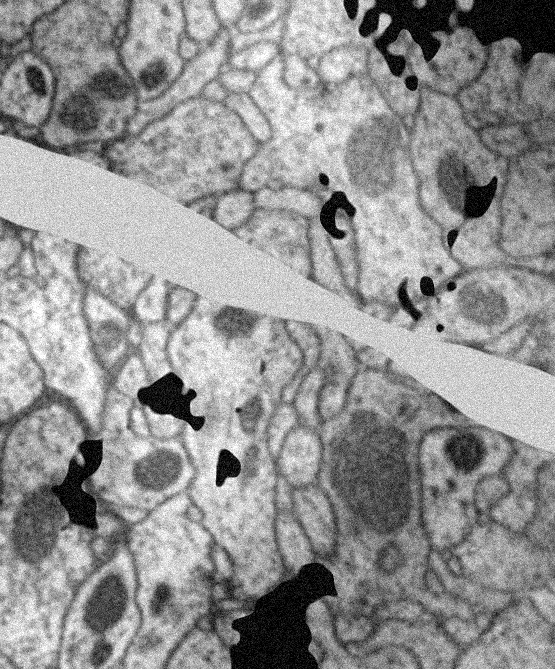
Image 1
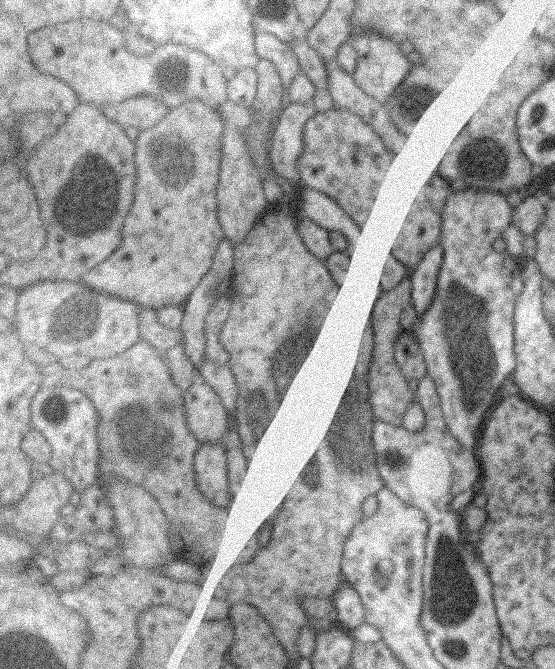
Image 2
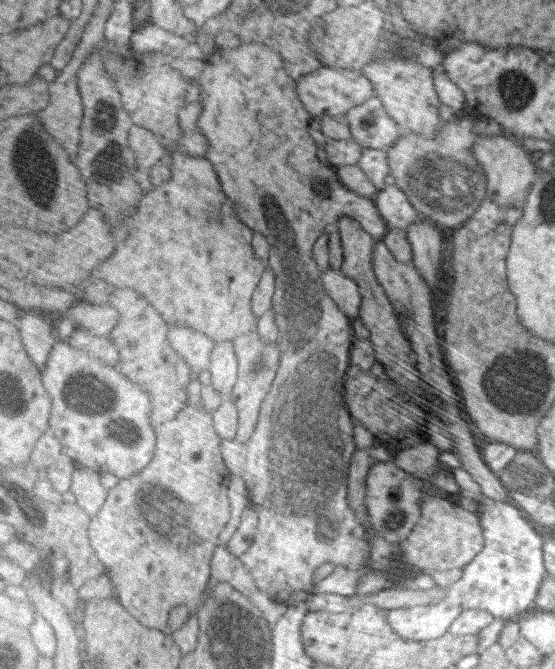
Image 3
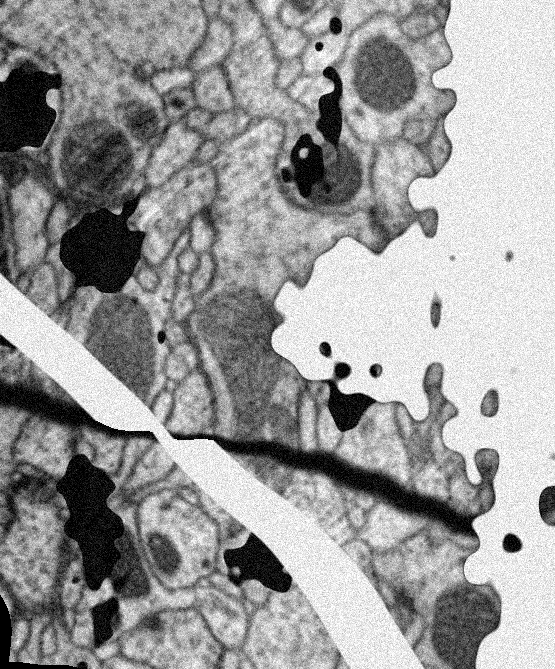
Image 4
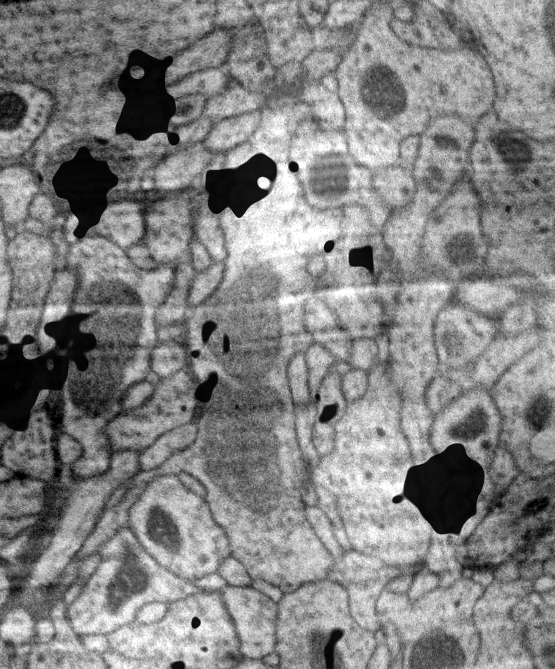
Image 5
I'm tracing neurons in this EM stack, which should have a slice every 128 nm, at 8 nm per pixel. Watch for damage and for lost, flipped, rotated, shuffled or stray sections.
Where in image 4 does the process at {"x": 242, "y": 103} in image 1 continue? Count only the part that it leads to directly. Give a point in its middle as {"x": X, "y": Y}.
{"x": 254, "y": 342}

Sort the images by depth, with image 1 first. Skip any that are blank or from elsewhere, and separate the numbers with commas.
1, 2, 4, 5, 3

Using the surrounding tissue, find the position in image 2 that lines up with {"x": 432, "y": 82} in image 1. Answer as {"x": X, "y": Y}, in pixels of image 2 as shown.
{"x": 103, "y": 87}

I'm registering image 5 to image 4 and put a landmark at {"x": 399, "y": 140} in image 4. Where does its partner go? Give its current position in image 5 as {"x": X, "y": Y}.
{"x": 389, "y": 150}

